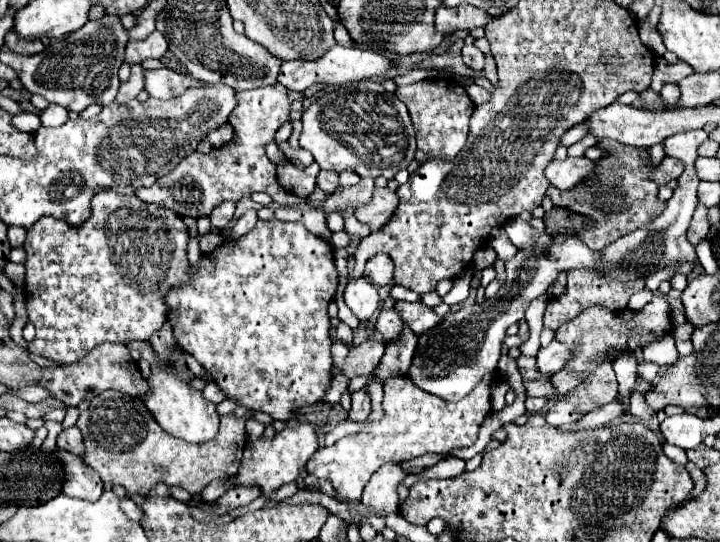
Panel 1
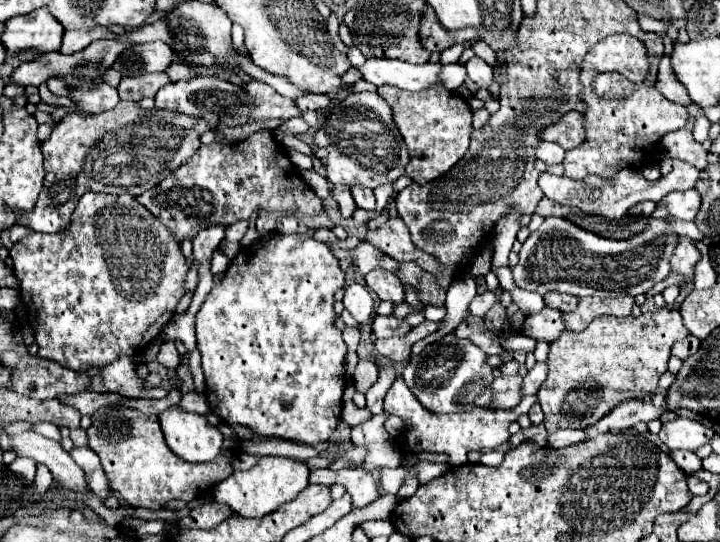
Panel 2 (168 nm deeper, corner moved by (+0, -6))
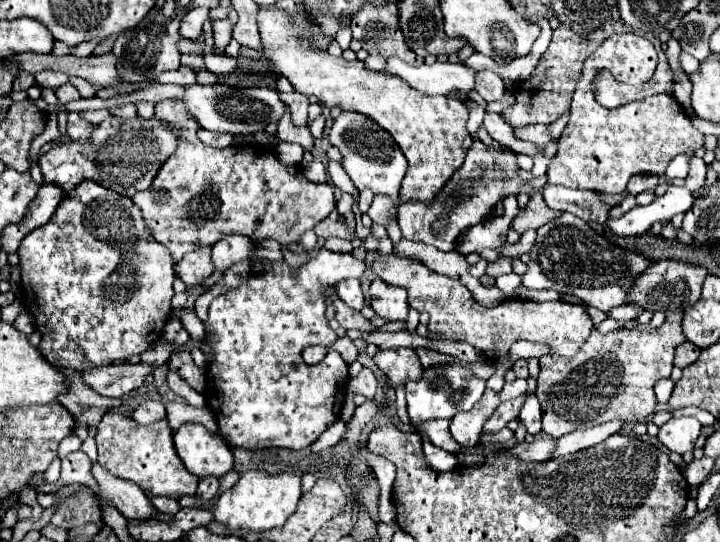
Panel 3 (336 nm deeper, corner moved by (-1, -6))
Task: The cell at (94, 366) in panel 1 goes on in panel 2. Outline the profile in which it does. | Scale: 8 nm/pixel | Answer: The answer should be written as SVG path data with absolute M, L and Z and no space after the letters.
M119 357L111 365L105 365L99 375L91 379L91 391L97 393L119 393L123 397L145 397L145 399L165 399L167 391L159 389L145 389L141 379L135 373L135 365L131 357Z

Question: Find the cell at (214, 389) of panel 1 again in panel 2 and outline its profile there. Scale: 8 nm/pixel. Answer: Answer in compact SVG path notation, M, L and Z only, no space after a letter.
M199 393L185 395L185 397L177 403L177 407L185 409L185 411L191 411L191 413L201 413L201 415L207 415L207 413L209 413L209 405L207 405L205 397L199 395Z

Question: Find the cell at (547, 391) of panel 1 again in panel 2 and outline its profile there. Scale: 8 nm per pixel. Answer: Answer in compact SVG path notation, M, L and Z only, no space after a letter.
M521 375L495 377L489 409L511 409L521 401Z

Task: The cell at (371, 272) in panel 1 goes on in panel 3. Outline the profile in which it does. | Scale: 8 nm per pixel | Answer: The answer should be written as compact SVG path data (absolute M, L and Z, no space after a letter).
M374 279L370 285L370 307L376 311L378 317L384 317L388 321L398 321L408 317L410 305L406 303L406 289L388 285L380 279Z

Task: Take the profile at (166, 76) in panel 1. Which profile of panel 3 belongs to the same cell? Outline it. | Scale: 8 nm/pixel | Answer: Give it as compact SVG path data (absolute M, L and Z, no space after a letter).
M222 83L188 85L184 89L182 103L200 127L208 131L220 131L232 135L250 135L254 131L262 131L266 129L268 123L280 119L286 109L276 89L244 89L244 87L230 87Z

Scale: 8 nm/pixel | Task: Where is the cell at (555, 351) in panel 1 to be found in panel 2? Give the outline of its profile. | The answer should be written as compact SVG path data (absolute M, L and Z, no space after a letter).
M535 363L535 367L525 375L523 385L521 385L521 395L535 395L541 387L541 383L547 377L547 365L545 363Z

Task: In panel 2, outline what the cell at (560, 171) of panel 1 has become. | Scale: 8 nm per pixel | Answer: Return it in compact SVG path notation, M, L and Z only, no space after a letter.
M673 159L673 169L667 177L661 177L659 181L655 183L647 183L639 171L635 169L623 169L621 173L617 173L617 177L613 179L603 179L603 177L597 177L597 175L589 175L587 179L581 179L581 181L575 181L575 179L567 179L567 177L557 177L557 175L551 175L551 173L541 173L539 177L539 187L543 191L543 195L555 203L561 203L561 205L569 205L569 207L577 207L581 209L583 213L587 215L599 215L603 217L605 221L615 221L615 219L621 219L629 207L633 207L635 203L641 203L641 201L661 201L667 193L671 191L685 191L685 189L691 189L695 187L699 179L699 169L691 167L689 163L685 161L679 161L679 159Z

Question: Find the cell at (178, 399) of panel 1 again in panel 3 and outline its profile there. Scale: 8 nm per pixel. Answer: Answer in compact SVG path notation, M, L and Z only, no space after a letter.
M184 423L174 431L174 445L186 469L200 479L208 475L222 477L234 465L232 449L226 441L218 433L210 433L204 425Z

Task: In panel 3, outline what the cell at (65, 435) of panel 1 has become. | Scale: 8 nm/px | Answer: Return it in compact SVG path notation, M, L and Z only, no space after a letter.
M98 461L92 463L92 475L98 483L98 497L106 503L116 507L126 519L150 519L154 513L152 503L144 495L144 491L120 477L114 477L110 471L106 471Z

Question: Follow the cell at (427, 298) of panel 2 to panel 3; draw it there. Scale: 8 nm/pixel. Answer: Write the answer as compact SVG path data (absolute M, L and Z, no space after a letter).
M374 255L370 265L372 275L390 283L400 285L408 291L408 303L416 311L426 311L430 315L428 331L430 339L450 339L450 341L464 341L472 347L480 349L488 359L500 359L508 355L508 349L514 341L536 341L548 343L552 347L550 353L562 357L574 357L578 347L584 343L586 335L592 331L592 321L588 313L572 303L564 301L522 301L522 299L506 299L494 307L482 307L478 301L470 297L470 291L444 275L434 273L420 261L398 257L398 255Z

